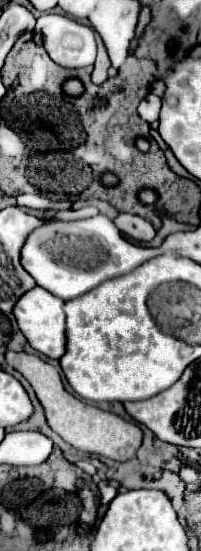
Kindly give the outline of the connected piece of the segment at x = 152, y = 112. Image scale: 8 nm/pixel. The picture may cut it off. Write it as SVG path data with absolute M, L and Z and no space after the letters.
M149 93L147 98L139 104L139 114L149 124L153 124L159 118L159 110L161 110L161 98L152 93Z

